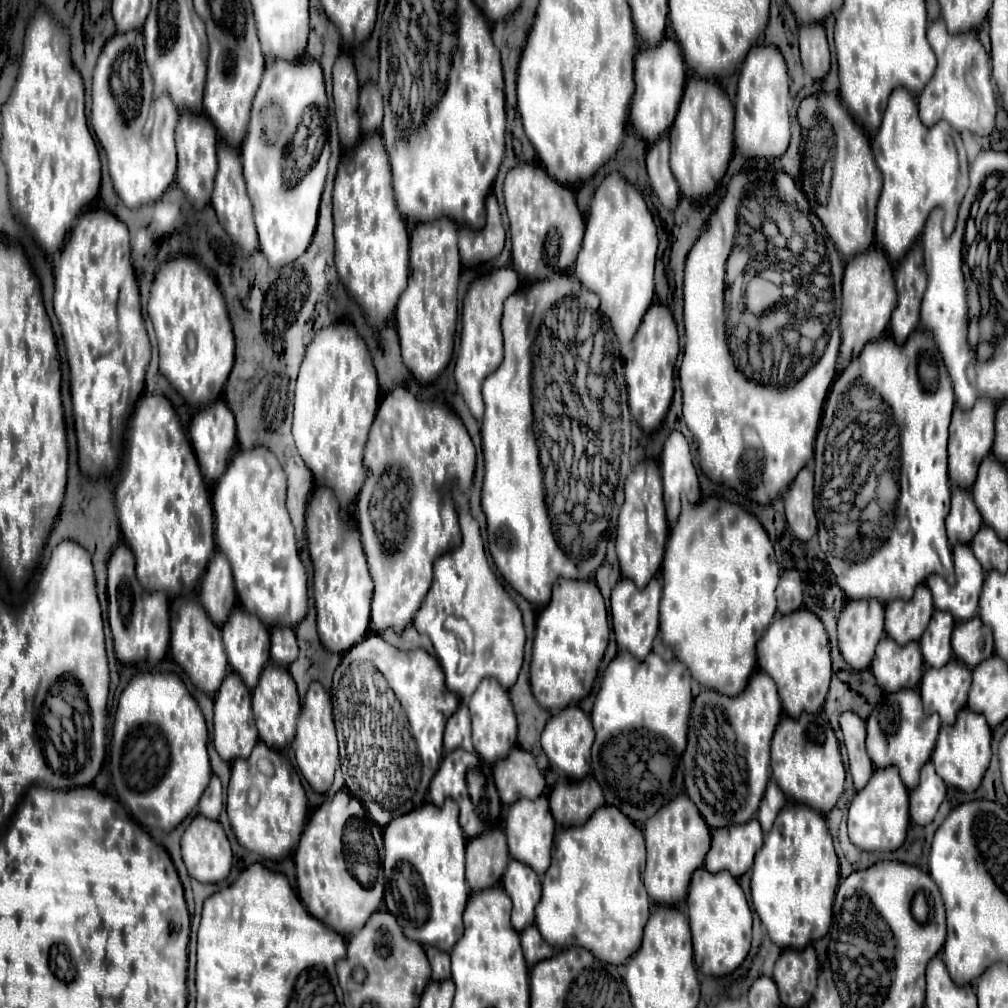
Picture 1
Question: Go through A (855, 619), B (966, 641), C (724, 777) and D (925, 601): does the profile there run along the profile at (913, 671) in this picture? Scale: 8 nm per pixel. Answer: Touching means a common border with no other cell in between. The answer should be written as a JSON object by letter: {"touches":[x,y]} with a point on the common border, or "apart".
{"A":{"touches":[874,652]},"B":"apart","C":"apart","D":{"touches":[899,642]}}

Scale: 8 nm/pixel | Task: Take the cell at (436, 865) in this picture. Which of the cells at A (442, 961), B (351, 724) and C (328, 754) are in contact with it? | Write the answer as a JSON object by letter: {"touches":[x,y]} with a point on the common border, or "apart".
{"A":{"touches":[436,948]},"B":{"touches":[404,813]},"C":"apart"}

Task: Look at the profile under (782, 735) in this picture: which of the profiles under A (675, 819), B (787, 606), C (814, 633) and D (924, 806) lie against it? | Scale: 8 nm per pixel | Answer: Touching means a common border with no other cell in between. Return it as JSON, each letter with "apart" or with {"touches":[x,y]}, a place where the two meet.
{"A":"apart","B":"apart","C":{"touches":[800,715]},"D":"apart"}

